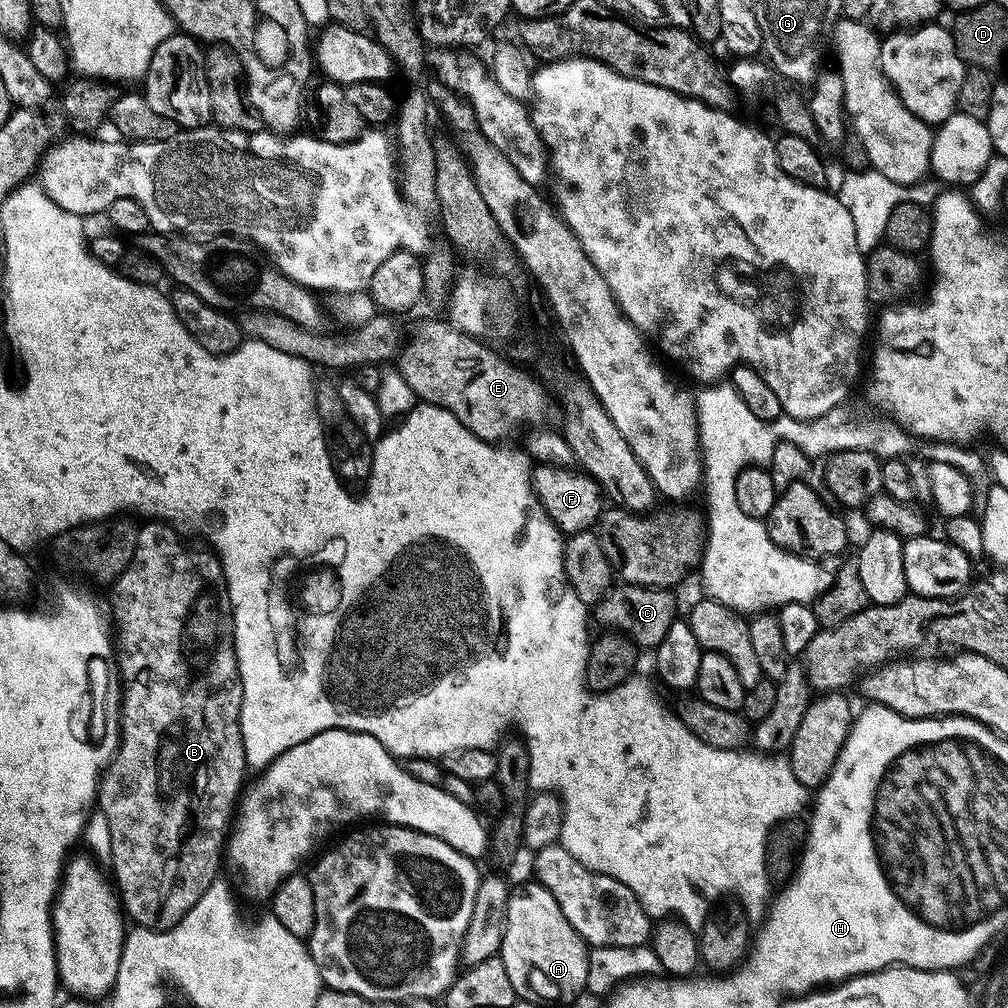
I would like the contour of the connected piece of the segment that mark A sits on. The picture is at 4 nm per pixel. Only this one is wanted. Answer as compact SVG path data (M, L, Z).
M529 882L521 888L513 887L508 894L508 905L504 912L504 932L501 934L499 956L506 962L506 971L511 984L514 985L517 997L529 1000L538 1006L544 1004L568 1004L579 992L586 989L586 966L588 965L589 945L566 922L566 914L562 914L562 906L554 902L554 894L542 885Z

